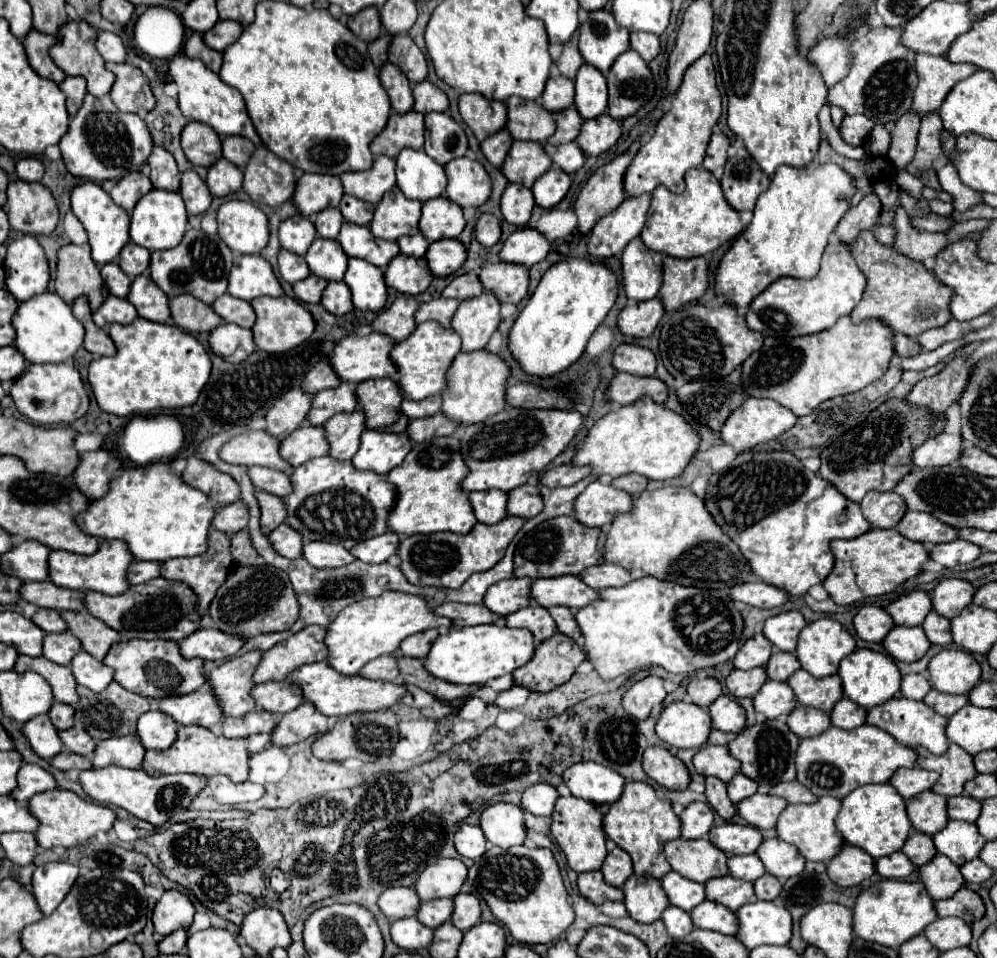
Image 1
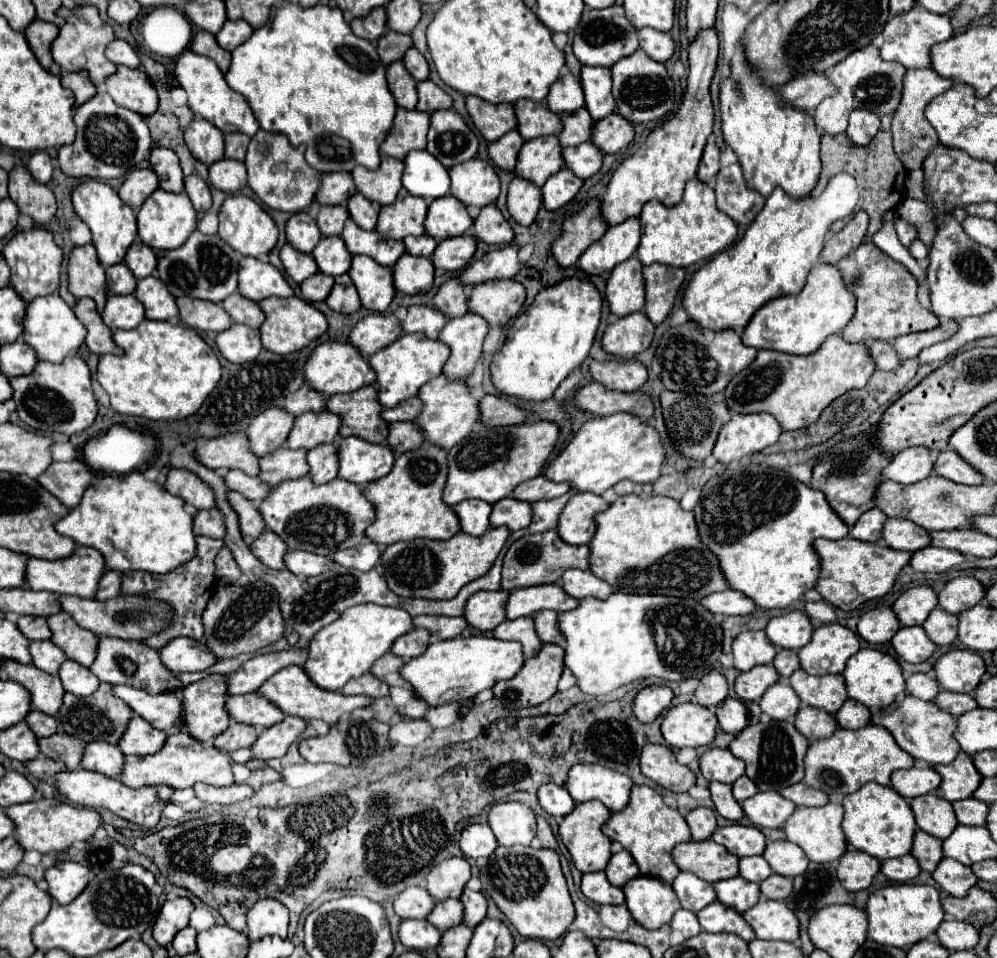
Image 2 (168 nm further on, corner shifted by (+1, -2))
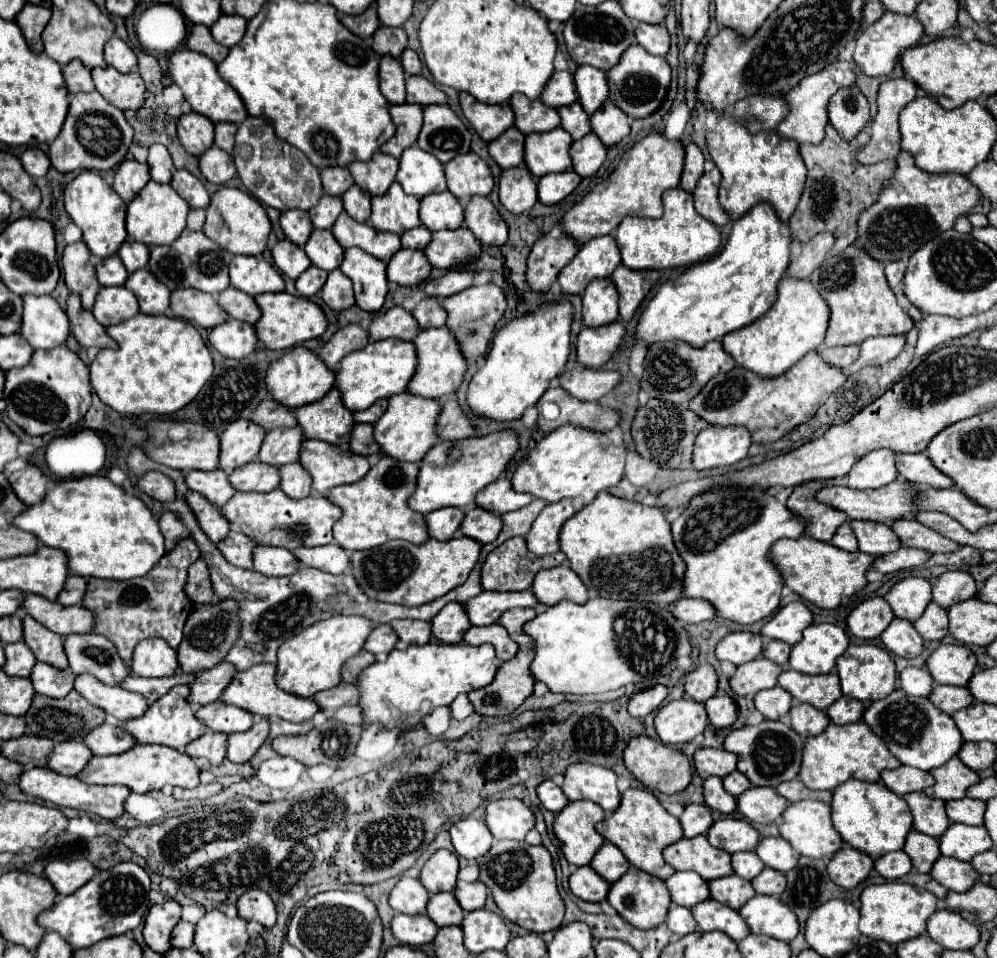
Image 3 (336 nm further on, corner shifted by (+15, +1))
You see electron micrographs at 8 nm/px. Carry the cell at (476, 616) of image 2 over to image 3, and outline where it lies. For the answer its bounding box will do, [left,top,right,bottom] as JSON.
[431,601,471,643]

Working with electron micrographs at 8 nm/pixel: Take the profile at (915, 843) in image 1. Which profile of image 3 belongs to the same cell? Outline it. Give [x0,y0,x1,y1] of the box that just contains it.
[903,829,941,873]

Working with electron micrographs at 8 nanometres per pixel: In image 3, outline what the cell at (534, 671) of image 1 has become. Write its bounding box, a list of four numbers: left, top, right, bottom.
[469,649,533,717]

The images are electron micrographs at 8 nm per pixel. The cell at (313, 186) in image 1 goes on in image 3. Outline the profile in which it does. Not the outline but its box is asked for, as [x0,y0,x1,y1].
[321,167,353,197]

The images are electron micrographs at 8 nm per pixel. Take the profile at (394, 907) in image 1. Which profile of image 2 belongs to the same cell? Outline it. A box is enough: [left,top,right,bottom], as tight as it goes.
[395,886,435,920]

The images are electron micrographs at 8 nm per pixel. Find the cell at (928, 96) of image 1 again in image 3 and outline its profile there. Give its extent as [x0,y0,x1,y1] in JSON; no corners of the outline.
[857,77,919,163]

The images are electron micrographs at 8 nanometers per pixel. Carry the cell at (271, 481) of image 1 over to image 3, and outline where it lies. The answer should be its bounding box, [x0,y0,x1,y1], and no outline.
[187,469,237,507]

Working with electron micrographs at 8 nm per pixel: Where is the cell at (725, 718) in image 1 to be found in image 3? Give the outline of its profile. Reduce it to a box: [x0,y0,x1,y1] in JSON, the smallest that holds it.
[705,695,739,729]

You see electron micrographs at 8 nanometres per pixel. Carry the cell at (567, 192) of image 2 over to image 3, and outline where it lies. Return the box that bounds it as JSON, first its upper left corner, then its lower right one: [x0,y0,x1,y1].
[537,169,581,205]

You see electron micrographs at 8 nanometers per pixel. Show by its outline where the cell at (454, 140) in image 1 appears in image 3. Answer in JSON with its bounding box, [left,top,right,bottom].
[417,105,471,163]

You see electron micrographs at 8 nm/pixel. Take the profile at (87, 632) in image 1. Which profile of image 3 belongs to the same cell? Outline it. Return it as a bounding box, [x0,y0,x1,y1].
[23,615,69,669]

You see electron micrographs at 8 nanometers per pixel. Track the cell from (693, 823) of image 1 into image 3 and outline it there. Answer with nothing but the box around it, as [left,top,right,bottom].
[679,805,711,837]

